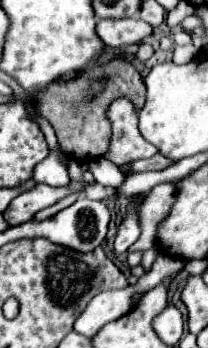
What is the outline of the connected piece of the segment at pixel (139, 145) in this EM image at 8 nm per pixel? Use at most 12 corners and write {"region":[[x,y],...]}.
{"region":[[121,97],[109,107],[113,123],[105,159],[117,167],[149,159],[155,145],[143,139],[137,111]]}

